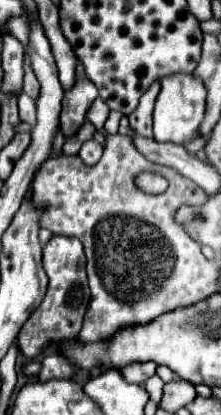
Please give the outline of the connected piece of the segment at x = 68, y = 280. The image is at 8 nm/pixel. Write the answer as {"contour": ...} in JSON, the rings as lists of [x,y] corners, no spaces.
{"contour":[[[52,237],[44,247],[44,271],[50,279],[48,293],[44,301],[36,307],[30,319],[24,323],[18,345],[26,359],[38,357],[50,343],[60,343],[74,339],[80,333],[84,313],[90,303],[90,289],[86,277],[86,257],[82,251],[82,243],[76,237]]]}

